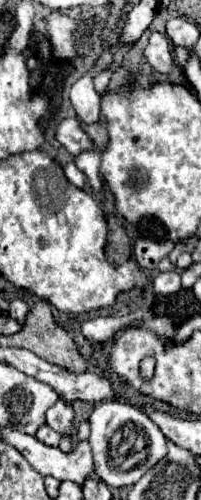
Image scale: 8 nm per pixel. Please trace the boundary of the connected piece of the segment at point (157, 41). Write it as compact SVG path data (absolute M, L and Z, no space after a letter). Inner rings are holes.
M151 31L149 45L145 49L145 57L151 63L151 67L161 71L161 73L169 73L169 71L177 69L177 65L173 61L173 55L171 55L169 39L165 35L157 33L157 31Z

